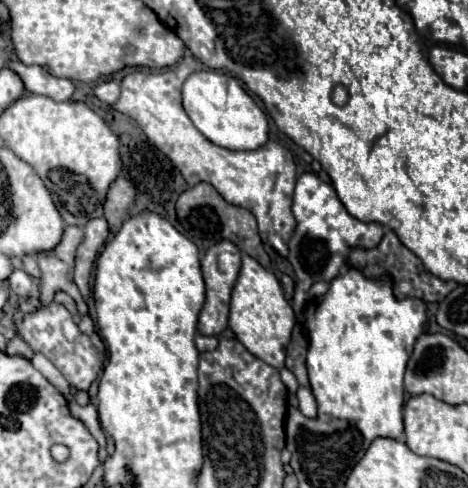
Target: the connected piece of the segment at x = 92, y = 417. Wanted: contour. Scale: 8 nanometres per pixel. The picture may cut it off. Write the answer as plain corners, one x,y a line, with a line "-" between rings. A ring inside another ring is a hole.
86,407
82,413
80,413
80,421
86,425
86,429
92,433
92,437
98,441
100,447
106,447
106,437
104,437
104,431
100,427
100,421
98,421
98,415
96,415
96,407

